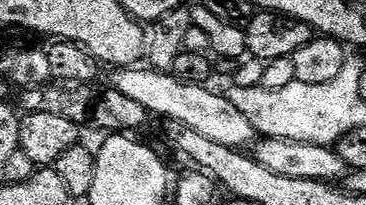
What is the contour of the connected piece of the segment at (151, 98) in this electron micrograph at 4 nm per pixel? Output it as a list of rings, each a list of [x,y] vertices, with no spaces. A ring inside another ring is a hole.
[[[139,66],[122,67],[115,72],[111,86],[125,97],[138,101],[142,109],[146,109],[154,117],[161,120],[173,119],[182,121],[182,125],[190,125],[194,133],[202,133],[217,145],[226,145],[237,149],[248,149],[257,138],[256,130],[246,121],[246,116],[228,100],[227,94],[215,95],[204,85],[190,85],[175,79],[171,73],[163,70],[145,69],[139,71]],[[249,146],[249,147],[248,147]]]

